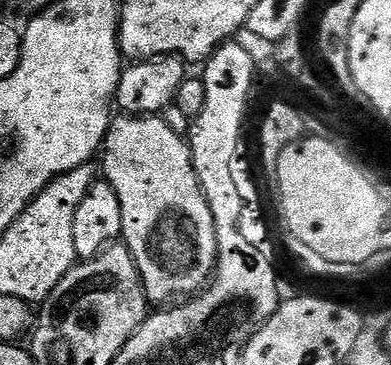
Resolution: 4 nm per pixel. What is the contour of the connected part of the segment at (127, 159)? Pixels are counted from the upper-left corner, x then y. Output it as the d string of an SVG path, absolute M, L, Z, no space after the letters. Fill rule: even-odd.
M117 114L109 121L109 133L105 135L100 160L105 167L104 183L119 194L119 210L123 210L120 239L141 275L146 297L154 305L161 306L168 301L165 300L168 296L173 299L170 301L177 302L202 291L217 267L217 231L211 206L193 169L193 155L186 137L175 134L160 115L138 118Z

